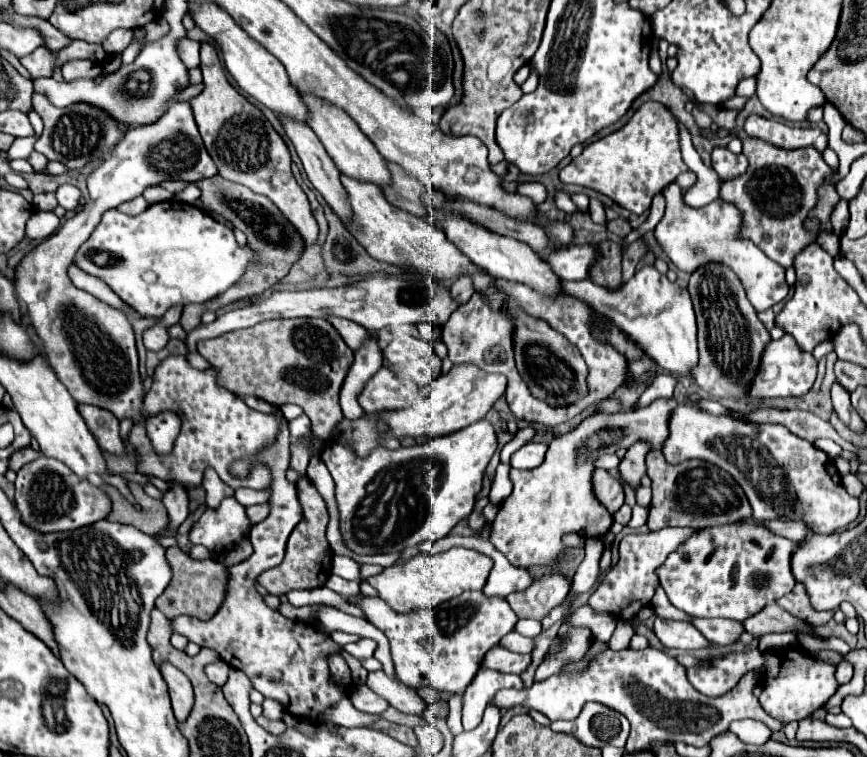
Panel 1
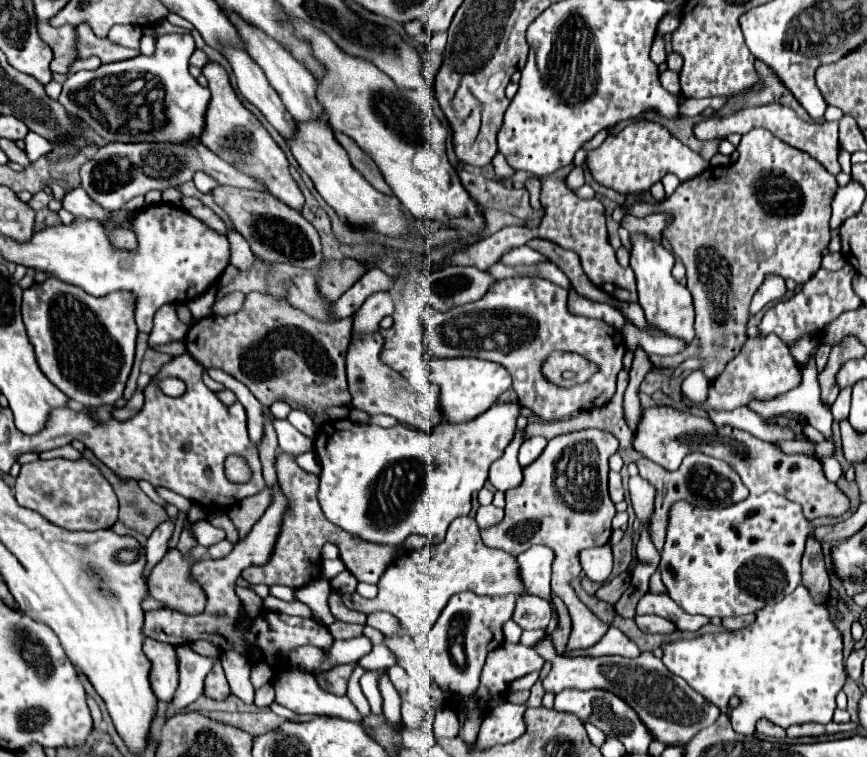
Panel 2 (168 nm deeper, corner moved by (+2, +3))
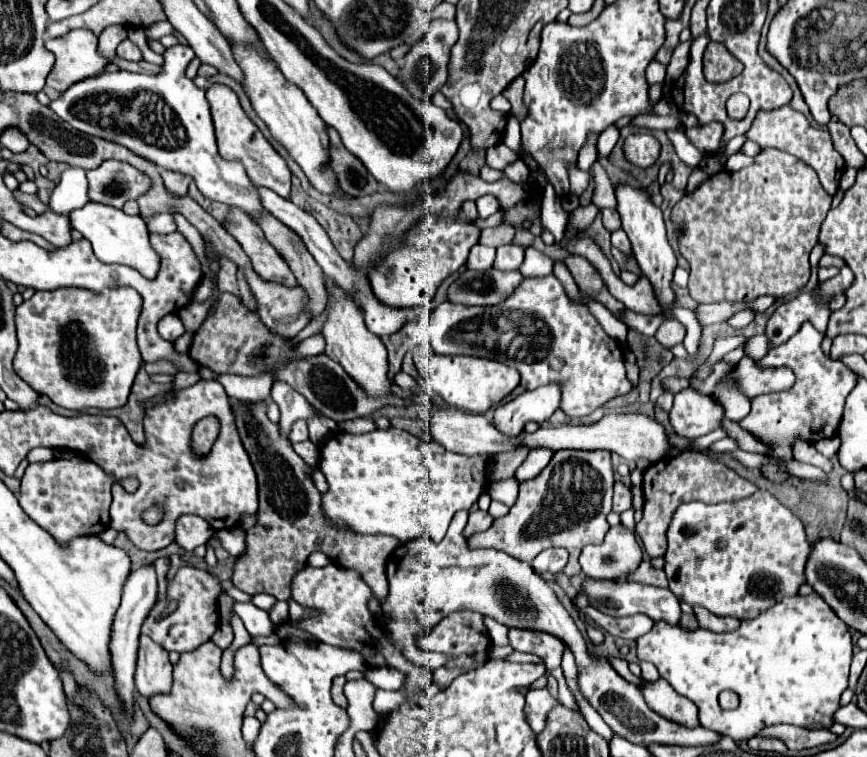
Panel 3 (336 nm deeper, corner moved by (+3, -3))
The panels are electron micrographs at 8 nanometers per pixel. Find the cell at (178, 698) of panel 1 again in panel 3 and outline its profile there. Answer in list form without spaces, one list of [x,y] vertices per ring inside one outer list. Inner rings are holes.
[[[144,634],[140,636],[134,680],[138,692],[146,698],[166,694],[172,688],[172,664],[168,660],[168,652]]]

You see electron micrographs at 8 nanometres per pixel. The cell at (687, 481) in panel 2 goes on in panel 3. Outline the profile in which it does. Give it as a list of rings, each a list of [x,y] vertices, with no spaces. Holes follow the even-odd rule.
[[[682,452],[676,458],[662,458],[656,464],[652,464],[644,472],[644,516],[636,524],[636,532],[640,534],[646,552],[656,558],[664,556],[666,550],[666,530],[668,522],[672,520],[672,514],[676,512],[676,506],[684,502],[706,502],[706,504],[718,504],[718,502],[734,502],[740,498],[748,498],[756,492],[756,486],[744,478],[740,478],[732,468],[728,468],[722,462],[712,462],[702,452]]]

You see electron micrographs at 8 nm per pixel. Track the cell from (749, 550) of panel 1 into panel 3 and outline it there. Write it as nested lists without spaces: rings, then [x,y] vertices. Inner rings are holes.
[[[756,490],[756,494],[748,498],[726,504],[682,504],[668,528],[664,572],[670,580],[670,590],[676,596],[682,596],[690,606],[700,604],[718,616],[754,618],[762,610],[780,602],[784,596],[798,594],[798,588],[806,582],[804,564],[808,554],[810,542],[806,538],[804,524],[770,492]]]

